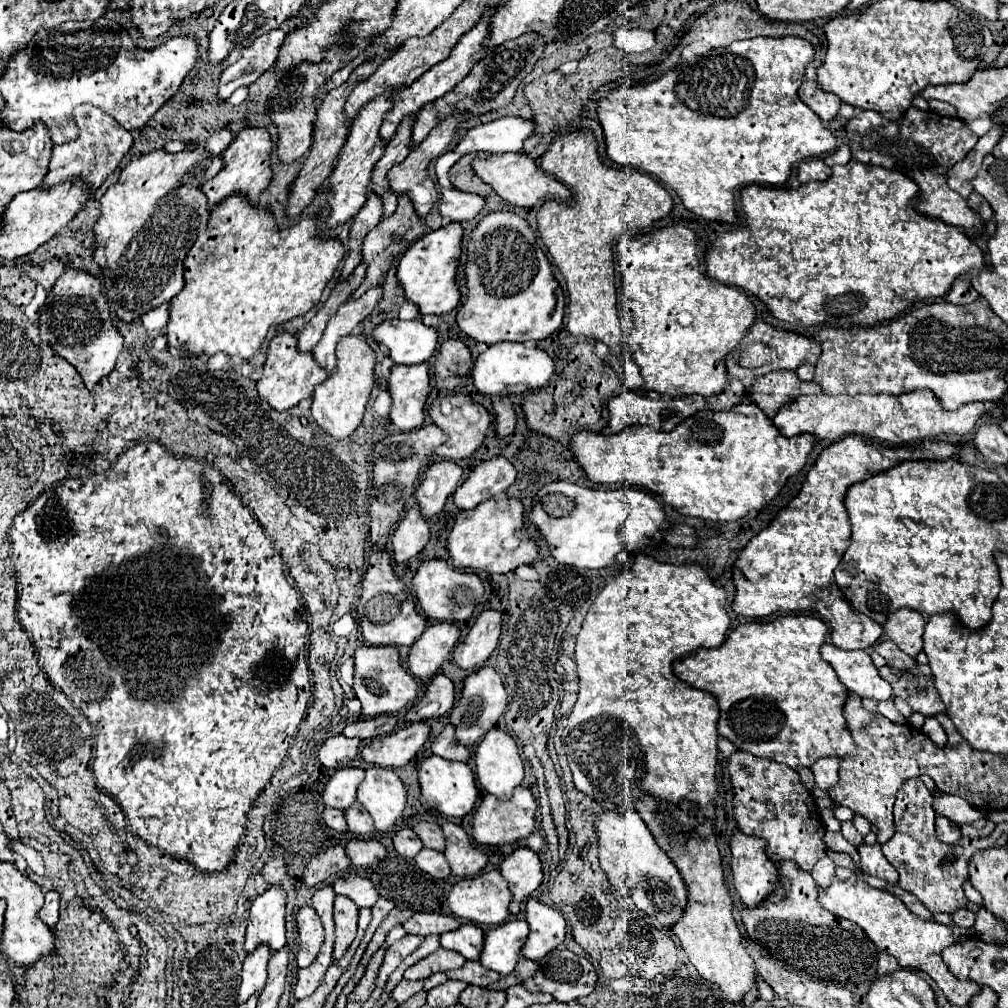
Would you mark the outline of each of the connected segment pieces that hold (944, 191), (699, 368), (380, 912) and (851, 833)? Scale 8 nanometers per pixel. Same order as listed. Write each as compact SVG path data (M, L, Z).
M915 106L905 110L905 118L899 118L897 122L889 122L877 112L861 110L847 122L845 134L847 144L851 148L851 158L855 162L895 168L919 186L915 202L917 212L925 214L927 218L937 218L965 230L981 230L981 218L967 206L967 200L961 200L961 196L949 190L947 186L949 164L955 164L965 158L965 154L975 146L979 138L967 128L963 120L939 116L927 110L919 110Z
M665 226L649 234L623 234L619 240L621 264L621 344L623 358L633 360L645 380L645 390L655 390L671 398L719 394L729 382L725 356L739 344L755 320L749 296L733 286L725 286L703 272L695 250L695 234L685 226Z
M379 898L377 902L375 902L375 906L371 908L371 912L373 912L373 918L371 918L371 922L369 922L369 926L367 926L367 930L365 930L365 936L361 938L361 944L359 944L359 948L357 948L357 952L363 956L363 952L365 952L365 948L367 948L367 944L369 944L369 940L371 940L371 936L373 936L373 932L377 930L377 926L381 924L381 920L389 914L389 910L393 908L393 902L391 900L385 900L385 898Z
M841 822L841 834L845 840L849 840L853 846L859 846L863 842L863 836L855 830L853 822Z

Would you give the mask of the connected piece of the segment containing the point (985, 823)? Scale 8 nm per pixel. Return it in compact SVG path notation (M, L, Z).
M983 818L973 824L963 824L961 834L969 836L969 838L983 838L983 836L989 836L993 832L993 828L995 828L995 824L989 818Z

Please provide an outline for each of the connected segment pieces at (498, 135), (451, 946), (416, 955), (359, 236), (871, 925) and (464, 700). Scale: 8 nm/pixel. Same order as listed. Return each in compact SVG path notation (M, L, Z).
M509 116L509 118L499 118L499 120L493 120L493 122L487 122L487 124L479 124L479 126L471 128L471 130L467 130L465 136L459 140L459 144L457 144L455 150L449 150L449 152L445 152L445 154L441 154L437 158L437 162L435 162L435 174L437 174L439 186L451 188L447 172L465 154L471 154L471 152L489 152L489 154L497 154L497 152L521 152L525 138L529 138L533 134L533 126L535 124L531 120L523 120L519 116Z
M463 924L453 932L441 934L441 946L447 950L455 950L467 960L477 960L483 948L483 930L475 924Z
M425 936L425 940L423 940L423 944L417 948L417 952L413 952L413 954L409 954L407 958L403 958L401 960L401 968L403 970L407 970L409 966L413 966L413 962L419 962L421 958L425 958L425 956L429 956L431 952L435 952L439 948L439 936Z
M369 194L365 200L365 206L353 218L353 224L349 230L349 254L347 254L345 264L341 268L339 282L347 280L347 276L361 264L363 238L373 226L377 226L381 222L381 212L383 212L383 208L381 208L381 200L377 198L377 194Z
M857 876L849 880L841 880L841 882L839 878L835 878L829 888L819 892L819 904L825 910L861 926L867 938L877 946L877 950L893 956L901 968L915 968L929 974L937 982L937 986L945 992L951 1004L967 1006L969 1000L979 992L979 986L975 982L955 978L951 970L945 966L945 962L941 960L941 950L953 944L951 928L939 922L921 920L891 892L871 888L867 882L863 882Z
M483 666L481 670L469 674L463 680L461 700L457 702L457 706L449 714L449 722L455 726L455 738L463 746L475 746L491 728L497 726L497 720L505 712L505 706L507 706L507 692L503 688L499 674L493 668Z

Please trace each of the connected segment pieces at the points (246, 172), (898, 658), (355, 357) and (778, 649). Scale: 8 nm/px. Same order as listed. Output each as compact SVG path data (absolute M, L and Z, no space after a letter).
M245 128L237 134L237 138L229 144L229 148L223 152L223 170L213 176L211 180L207 180L205 184L201 184L201 192L207 196L209 202L209 210L213 206L219 206L225 198L233 196L233 194L241 194L245 196L251 204L259 202L261 192L269 186L271 180L271 168L269 168L269 156L271 156L271 138L269 132L263 128Z
M891 640L879 642L879 644L875 646L875 650L887 660L889 666L893 666L893 668L897 668L897 670L909 670L909 668L915 664L915 658L909 658L905 652L901 652L901 650L897 648L897 644L891 642Z
M345 336L337 344L337 370L331 378L327 378L323 384L319 384L313 392L313 404L311 404L311 416L317 422L317 426L329 434L335 440L343 440L355 432L355 428L361 424L365 404L369 400L369 394L375 384L373 366L375 366L375 352L369 348L363 336Z
M787 614L769 622L739 624L719 648L703 648L673 662L673 674L691 688L713 694L721 708L717 724L719 736L731 740L739 750L759 758L783 762L789 768L813 766L823 756L853 754L853 738L843 718L847 688L841 686L831 666L821 658L819 648L825 644L827 624L809 614Z

